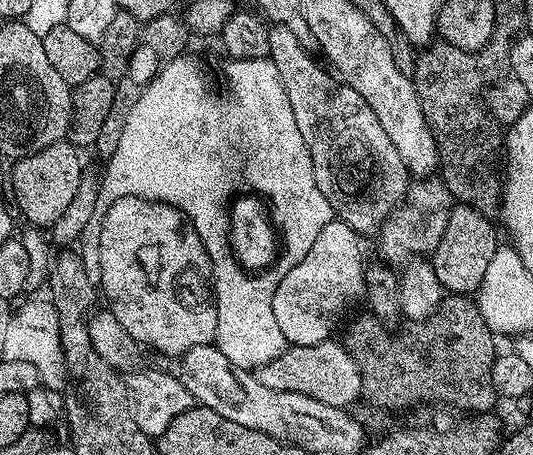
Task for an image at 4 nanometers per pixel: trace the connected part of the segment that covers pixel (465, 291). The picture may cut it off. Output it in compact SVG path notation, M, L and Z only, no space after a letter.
M452 206L449 225L437 249L429 256L433 273L437 273L437 281L444 292L466 296L478 292L485 269L489 269L489 261L493 261L493 253L501 245L500 240L495 240L495 227L491 222L488 216L482 215L477 209Z

